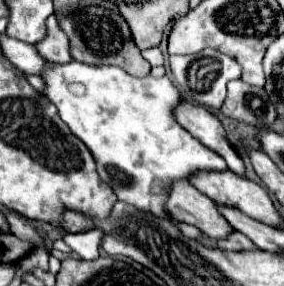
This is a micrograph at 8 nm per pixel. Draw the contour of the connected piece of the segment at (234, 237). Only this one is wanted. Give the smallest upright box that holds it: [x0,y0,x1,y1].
[216,232,256,252]

